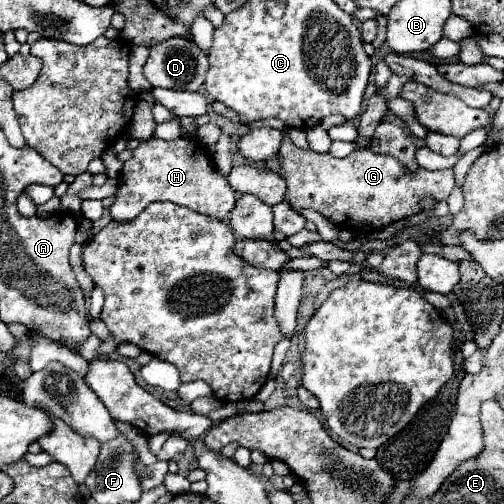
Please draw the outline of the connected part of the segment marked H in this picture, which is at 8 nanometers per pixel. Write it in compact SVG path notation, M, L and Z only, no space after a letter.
M152 136L142 140L132 158L124 162L122 174L118 178L118 194L110 206L110 214L116 222L128 222L136 218L150 202L168 200L210 218L224 220L234 208L234 194L236 192L228 186L226 176L216 168L214 160L198 138L180 136L168 142Z

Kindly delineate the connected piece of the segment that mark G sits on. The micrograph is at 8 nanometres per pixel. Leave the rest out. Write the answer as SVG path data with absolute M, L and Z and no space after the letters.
M286 134L278 154L280 154L280 166L282 166L280 176L286 180L286 186L288 186L288 190L284 194L284 202L292 204L292 210L298 210L298 214L302 214L302 210L316 210L324 218L334 222L336 226L352 226L352 228L346 228L346 230L354 230L354 232L364 232L366 228L370 232L370 230L390 226L390 224L406 218L406 216L412 216L412 214L420 212L418 202L426 194L434 196L436 200L446 200L450 196L450 192L454 190L454 174L452 174L452 170L430 171L418 168L416 174L408 174L398 164L396 158L374 154L368 148L358 148L352 154L348 154L346 158L338 160L338 158L332 158L330 154L302 150L302 148L294 146L292 140L288 138L288 134Z

